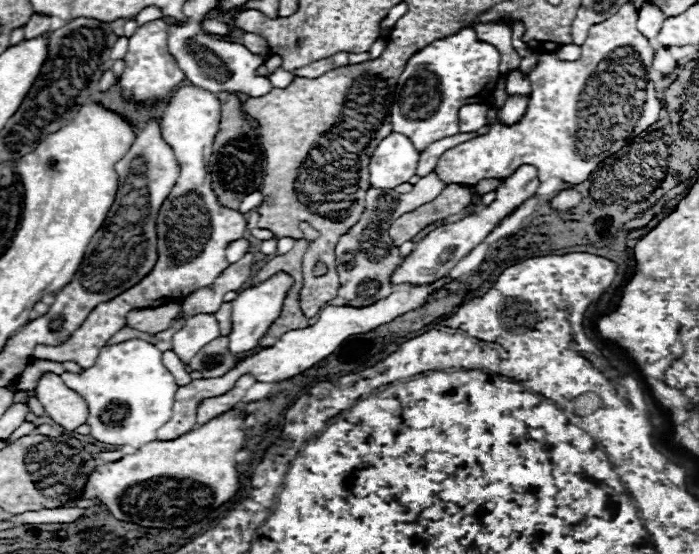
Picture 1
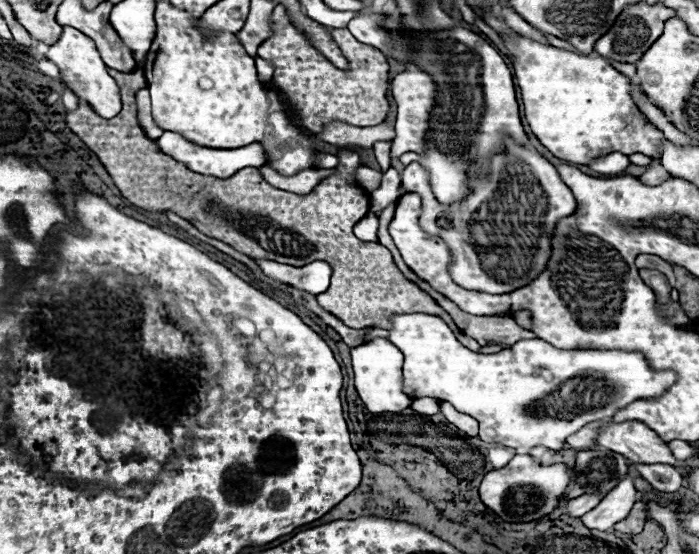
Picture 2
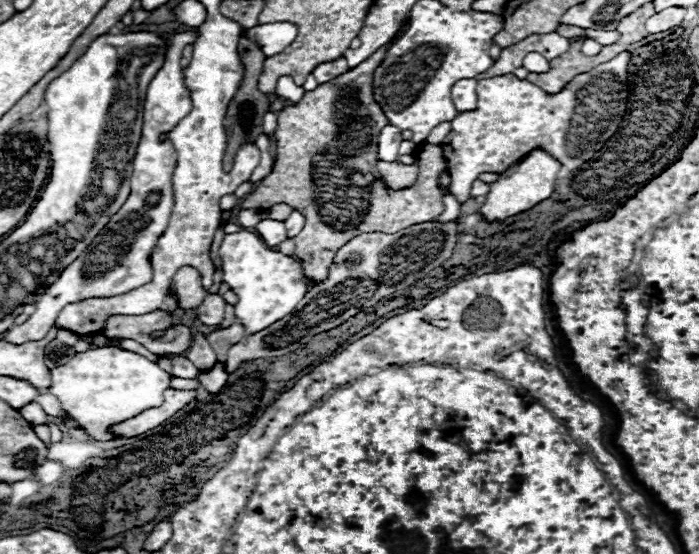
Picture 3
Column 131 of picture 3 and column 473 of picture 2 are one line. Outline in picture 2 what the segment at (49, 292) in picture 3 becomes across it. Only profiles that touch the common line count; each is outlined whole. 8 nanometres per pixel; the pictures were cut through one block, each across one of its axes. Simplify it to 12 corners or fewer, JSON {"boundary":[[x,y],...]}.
{"boundary":[[510,140],[450,206],[408,164],[422,230],[466,290],[506,294],[548,266],[576,198]]}

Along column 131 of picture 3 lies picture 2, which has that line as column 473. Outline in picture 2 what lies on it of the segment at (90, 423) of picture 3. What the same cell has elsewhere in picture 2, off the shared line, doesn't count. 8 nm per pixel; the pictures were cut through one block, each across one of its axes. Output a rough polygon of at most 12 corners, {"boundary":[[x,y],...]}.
{"boundary":[[394,314],[402,392],[450,402],[480,440],[562,450],[666,392],[640,352],[496,354]]}

